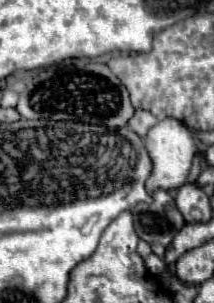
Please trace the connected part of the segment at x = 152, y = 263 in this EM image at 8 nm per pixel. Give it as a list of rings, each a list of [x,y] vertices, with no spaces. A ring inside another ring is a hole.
[[[151,253],[149,257],[145,257],[145,267],[147,267],[153,275],[161,275],[161,273],[167,269],[167,265],[165,265],[155,253]]]

